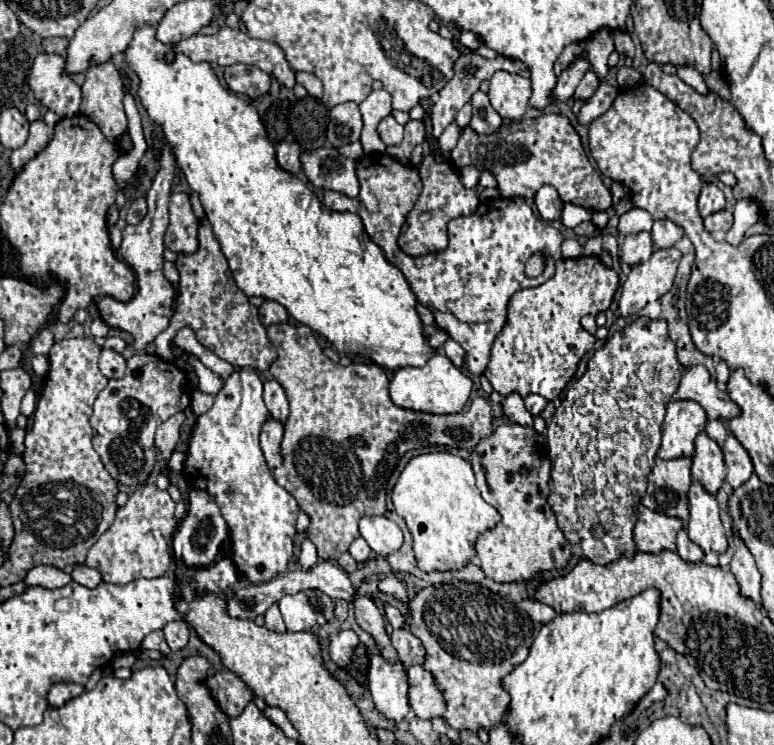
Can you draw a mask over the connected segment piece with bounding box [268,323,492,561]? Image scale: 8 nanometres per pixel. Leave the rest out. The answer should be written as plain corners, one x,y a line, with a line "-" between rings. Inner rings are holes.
284,323
270,325
268,339
278,349
278,359
274,361
270,373
284,387
290,401
290,417
284,423
282,441
282,467
274,469
276,481
292,493
302,511
310,515
308,539
316,545
318,557
324,561
336,561
348,551
350,543
360,537
358,521
364,515
384,515
386,513
386,485
404,453
420,449
424,445
444,445
456,449
472,451
484,437
492,433
492,411
484,397
476,397
468,411
456,415
430,415
416,413
396,407
388,395
386,371
374,363
354,363
342,367
332,363
314,339
308,325

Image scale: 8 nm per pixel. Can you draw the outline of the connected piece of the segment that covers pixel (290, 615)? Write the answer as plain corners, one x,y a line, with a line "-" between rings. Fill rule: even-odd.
300,591
280,599
280,613
288,631
314,631
320,627
320,613
314,607
310,593

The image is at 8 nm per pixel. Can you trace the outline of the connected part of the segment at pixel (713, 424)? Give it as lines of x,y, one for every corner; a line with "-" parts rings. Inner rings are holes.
716,419
716,421
708,421
708,425
706,425
706,433
722,447
724,445
724,439
726,439
726,427
724,427
724,423
720,421
720,419

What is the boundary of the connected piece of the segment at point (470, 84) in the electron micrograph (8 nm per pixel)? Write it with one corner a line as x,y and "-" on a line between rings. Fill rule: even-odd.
466,51
466,53
460,53
460,57
454,61
454,75
452,79
440,89
440,97
438,101
432,105
432,111
430,111
430,117
432,117
432,133
434,137
440,137
442,131
454,121
454,115
456,111
464,105
464,99
470,99
478,89
480,89
480,83
484,79
490,79
498,69
504,69
504,71
510,71
510,73
518,73
522,77
528,77
528,67
522,63
522,61
514,61
514,59
508,59
508,57
496,57
494,61
492,59
486,59
482,55
478,55
476,51

